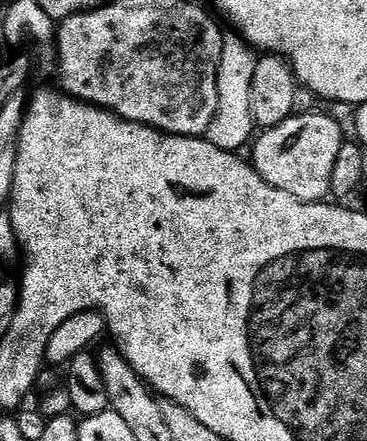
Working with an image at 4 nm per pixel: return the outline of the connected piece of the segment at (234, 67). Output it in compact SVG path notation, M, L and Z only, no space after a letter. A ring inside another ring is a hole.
M224 41L221 64L217 68L219 110L215 113L213 124L209 124L205 137L208 142L217 144L217 148L225 152L239 152L247 141L247 145L252 141L256 133L255 117L251 114L251 101L253 100L253 72L257 72L258 63L256 51L246 42Z

